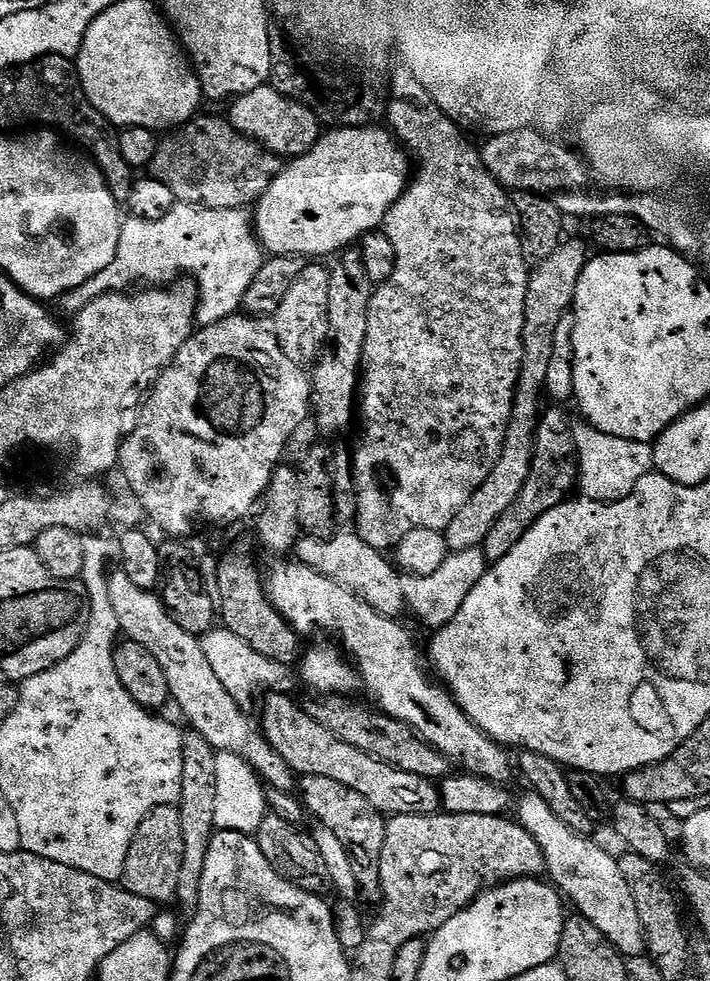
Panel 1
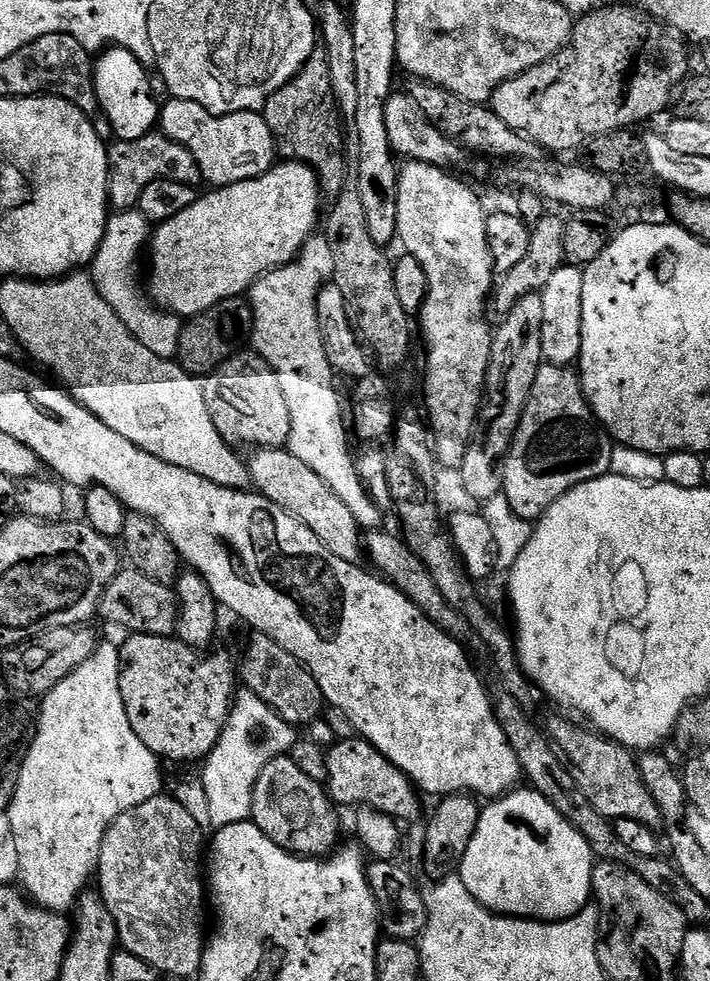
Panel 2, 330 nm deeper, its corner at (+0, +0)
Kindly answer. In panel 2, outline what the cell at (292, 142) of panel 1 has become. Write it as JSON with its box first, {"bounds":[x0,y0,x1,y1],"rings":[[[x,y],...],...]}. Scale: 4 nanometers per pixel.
{"bounds":[158,98,278,189],"rings":[[[175,98],[169,99],[160,109],[158,128],[163,135],[171,140],[177,140],[190,154],[194,154],[194,162],[198,162],[200,175],[205,181],[209,180],[213,189],[225,188],[238,182],[246,182],[266,174],[277,163],[278,153],[274,134],[265,122],[260,112],[239,112],[229,116],[211,116],[198,102],[186,102]]]}

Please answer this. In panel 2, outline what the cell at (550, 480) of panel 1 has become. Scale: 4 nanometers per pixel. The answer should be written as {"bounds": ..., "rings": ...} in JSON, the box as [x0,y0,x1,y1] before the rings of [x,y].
{"bounds":[502,364,613,520],"rings":[[[541,364],[530,390],[530,398],[526,402],[526,410],[504,458],[502,491],[510,502],[510,510],[514,510],[514,514],[518,514],[518,518],[523,520],[539,520],[549,506],[558,502],[558,498],[562,498],[562,494],[566,494],[574,486],[609,475],[613,447],[612,437],[604,431],[603,424],[596,419],[596,413],[588,405],[584,387],[580,385],[579,371],[575,367],[562,364]]]}

